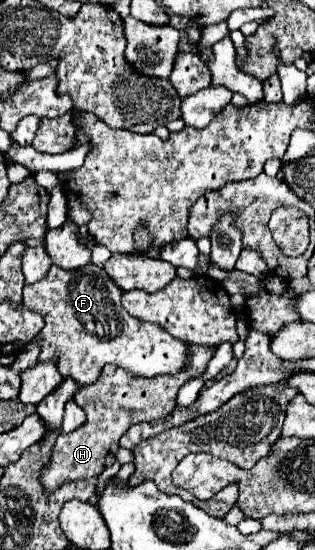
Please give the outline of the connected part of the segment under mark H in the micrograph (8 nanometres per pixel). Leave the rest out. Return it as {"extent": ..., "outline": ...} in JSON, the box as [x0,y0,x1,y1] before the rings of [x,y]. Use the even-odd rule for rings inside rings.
{"extent":[40,346,216,494],"outline":[[[190,346],[188,348],[188,366],[180,374],[162,374],[156,378],[132,376],[130,372],[106,364],[96,384],[82,386],[76,392],[74,402],[86,412],[86,422],[80,430],[70,434],[60,434],[52,448],[50,462],[40,472],[40,484],[48,494],[56,492],[58,486],[74,480],[96,480],[98,474],[116,462],[118,440],[134,424],[164,420],[176,406],[176,394],[182,384],[192,378],[198,378],[206,372],[210,358],[216,354],[216,346]]]}

